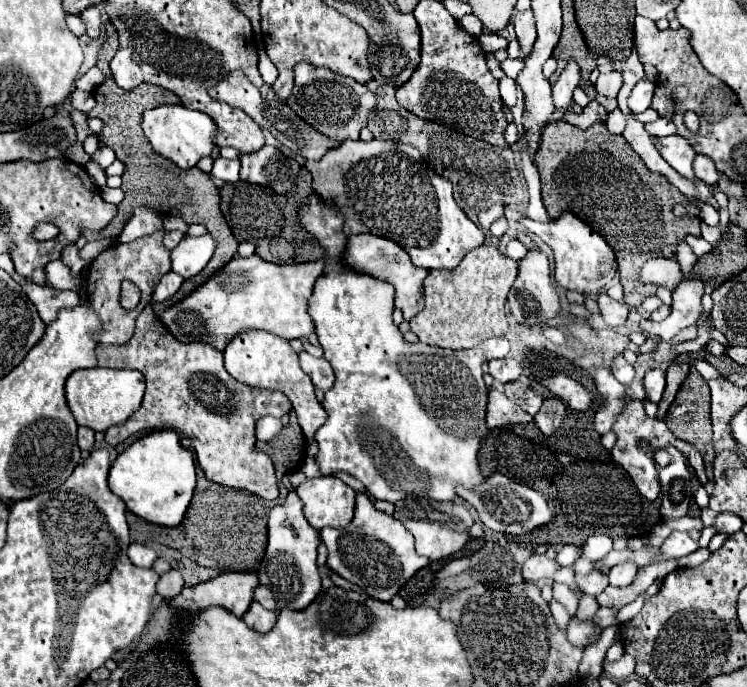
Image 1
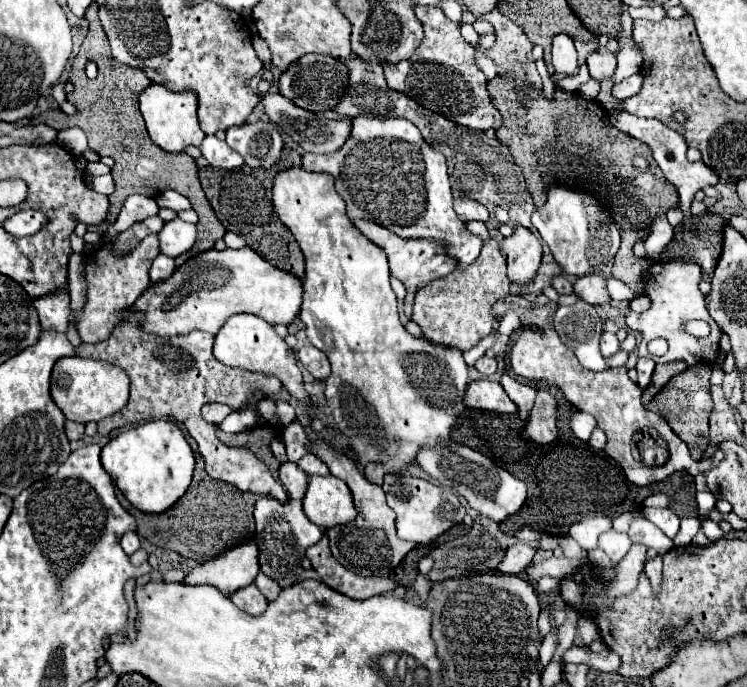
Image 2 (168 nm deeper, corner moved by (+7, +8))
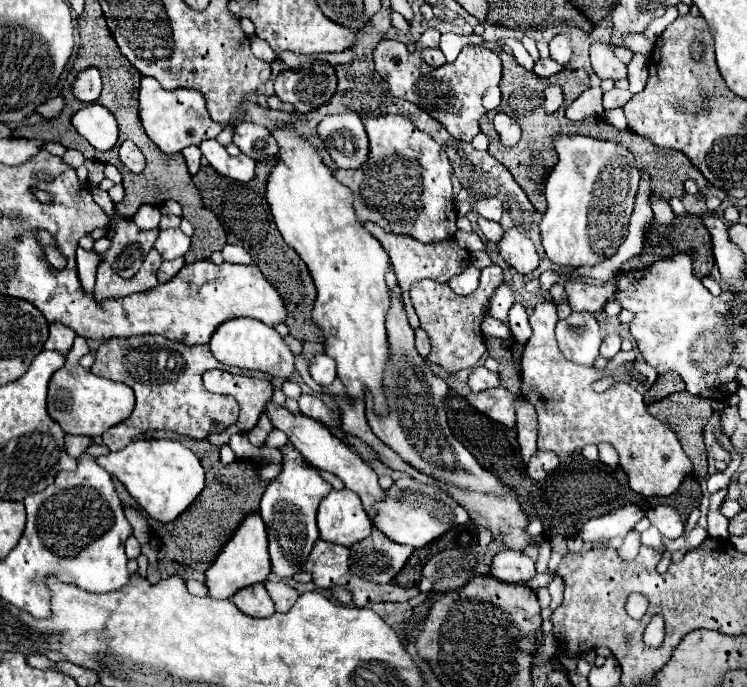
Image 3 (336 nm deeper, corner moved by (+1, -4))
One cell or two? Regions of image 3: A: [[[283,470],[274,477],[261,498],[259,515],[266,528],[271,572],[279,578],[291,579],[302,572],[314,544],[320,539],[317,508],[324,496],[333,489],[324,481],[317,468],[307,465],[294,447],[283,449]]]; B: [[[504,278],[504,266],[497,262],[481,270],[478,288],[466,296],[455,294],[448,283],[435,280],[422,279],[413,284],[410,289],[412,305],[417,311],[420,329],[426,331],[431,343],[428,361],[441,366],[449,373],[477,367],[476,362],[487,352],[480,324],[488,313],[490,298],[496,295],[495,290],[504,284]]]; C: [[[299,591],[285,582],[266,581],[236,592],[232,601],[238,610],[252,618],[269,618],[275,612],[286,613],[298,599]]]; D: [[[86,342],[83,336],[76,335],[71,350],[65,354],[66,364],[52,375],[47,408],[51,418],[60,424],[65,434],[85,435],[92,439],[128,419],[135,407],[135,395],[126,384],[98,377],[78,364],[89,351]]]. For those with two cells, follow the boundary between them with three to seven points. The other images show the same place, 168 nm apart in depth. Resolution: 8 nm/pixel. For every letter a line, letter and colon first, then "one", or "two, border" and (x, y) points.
A: one
B: one
C: two, border (264, 583), (263, 585), (275, 611)
D: one

